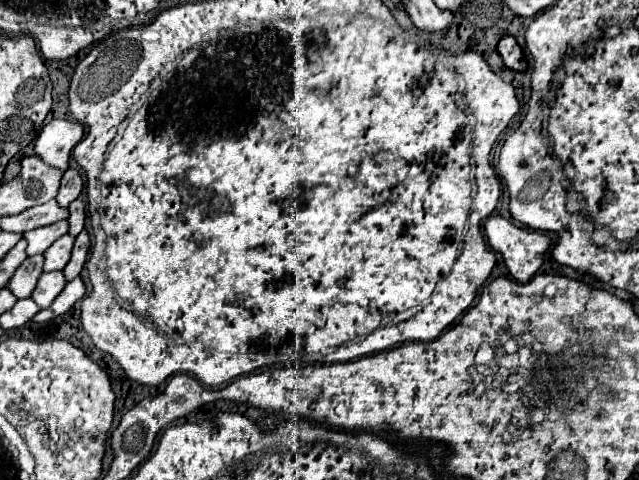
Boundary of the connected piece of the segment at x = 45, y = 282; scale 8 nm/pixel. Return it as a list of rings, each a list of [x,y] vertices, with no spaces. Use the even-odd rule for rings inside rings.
[[[60,270],[48,272],[38,280],[38,286],[36,286],[32,298],[40,308],[48,308],[56,300],[56,296],[62,292],[64,286],[66,286],[66,278]]]

